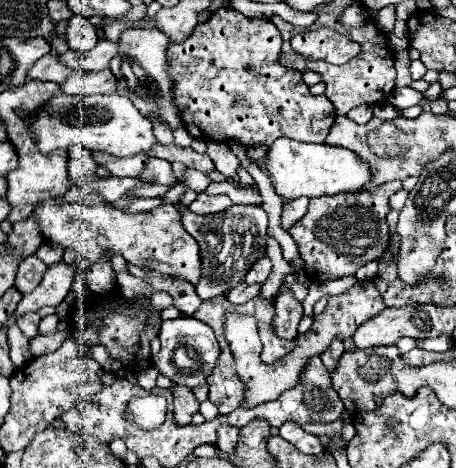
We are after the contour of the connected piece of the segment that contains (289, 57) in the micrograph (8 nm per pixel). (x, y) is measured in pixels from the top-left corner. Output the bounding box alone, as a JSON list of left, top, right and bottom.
[272,16,395,114]

